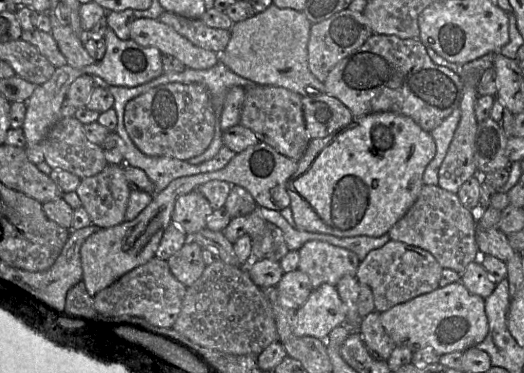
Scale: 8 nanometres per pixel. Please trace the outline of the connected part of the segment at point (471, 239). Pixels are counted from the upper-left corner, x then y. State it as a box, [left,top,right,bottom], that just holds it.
[388,184,481,274]

